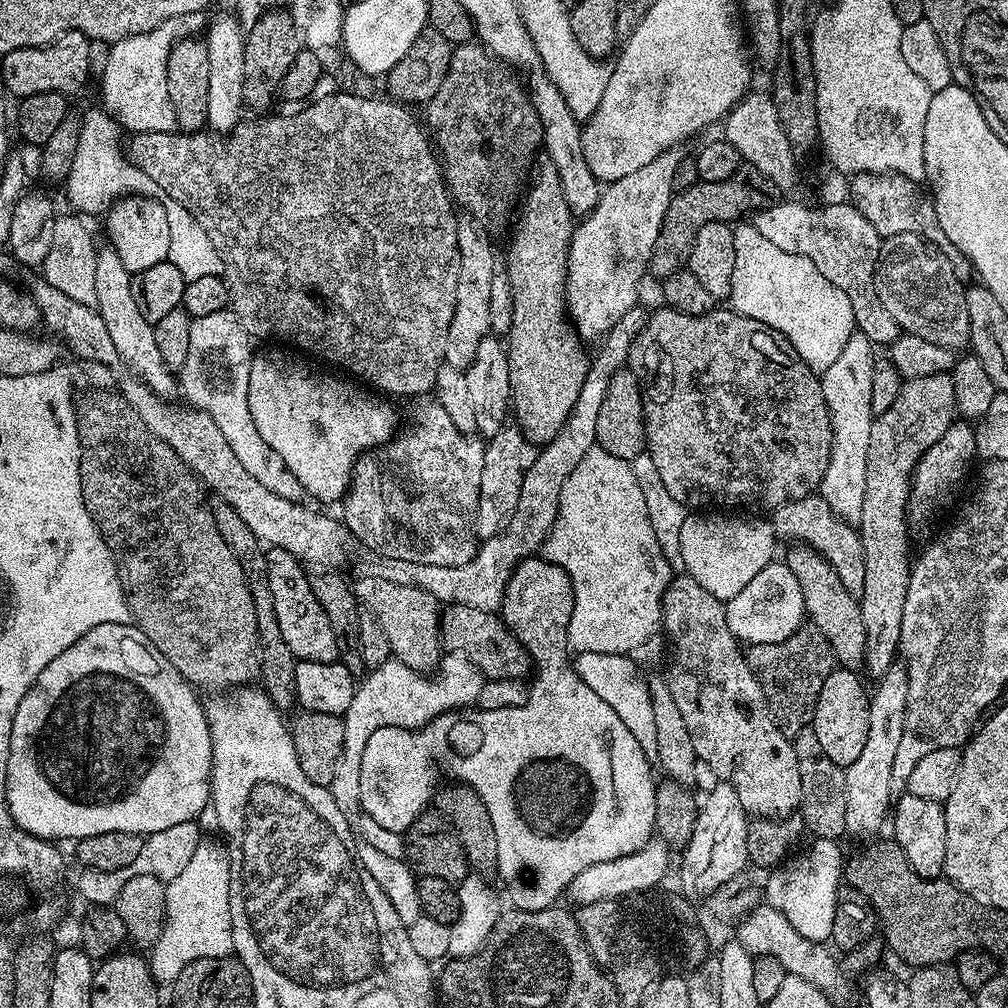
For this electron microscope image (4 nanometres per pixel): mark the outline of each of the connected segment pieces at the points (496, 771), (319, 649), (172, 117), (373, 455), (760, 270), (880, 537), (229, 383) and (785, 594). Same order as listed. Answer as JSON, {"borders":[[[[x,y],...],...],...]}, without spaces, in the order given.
{"borders":[[[[537,554],[534,556],[527,556],[522,563],[514,570],[514,574],[510,578],[510,582],[506,586],[506,594],[504,595],[504,602],[500,605],[499,615],[502,617],[505,626],[513,632],[515,636],[522,642],[522,646],[528,652],[528,657],[532,659],[532,666],[534,675],[530,680],[530,687],[528,690],[528,700],[522,706],[510,706],[506,710],[460,710],[454,712],[446,712],[444,715],[434,718],[428,724],[424,725],[419,730],[411,728],[397,728],[396,726],[386,726],[382,730],[374,730],[374,734],[370,734],[370,738],[366,742],[366,750],[362,750],[362,766],[360,767],[360,808],[363,815],[374,818],[374,822],[379,822],[381,826],[386,826],[386,830],[394,830],[395,832],[404,834],[415,820],[429,807],[430,792],[428,796],[428,784],[424,781],[424,763],[427,760],[433,760],[438,767],[448,767],[453,772],[457,781],[463,782],[469,788],[473,788],[478,794],[478,798],[482,798],[482,802],[486,806],[486,810],[490,814],[490,822],[494,826],[494,838],[498,838],[498,858],[496,859],[495,871],[500,872],[500,876],[504,879],[504,884],[508,887],[508,896],[511,907],[521,908],[522,910],[542,910],[543,908],[551,908],[557,903],[556,900],[560,895],[565,895],[566,889],[571,885],[574,878],[578,878],[578,874],[582,874],[582,870],[586,870],[586,866],[594,866],[594,862],[610,862],[614,858],[622,858],[626,854],[634,854],[639,848],[653,839],[654,829],[656,827],[656,786],[658,783],[657,777],[652,777],[652,768],[654,772],[654,764],[650,759],[649,753],[642,750],[642,746],[638,742],[638,738],[634,738],[634,734],[630,734],[630,730],[626,730],[626,722],[622,722],[622,718],[618,718],[618,714],[614,714],[614,710],[610,710],[610,706],[606,706],[606,702],[602,702],[602,698],[598,698],[598,694],[594,694],[594,690],[590,690],[590,686],[586,686],[586,682],[582,682],[582,678],[578,678],[573,661],[570,659],[570,645],[568,643],[568,627],[570,626],[570,614],[574,610],[574,594],[572,593],[572,583],[566,574],[566,570],[562,570],[562,566],[558,566],[554,562],[544,559],[543,555]]],[[[268,548],[266,558],[266,574],[270,582],[270,598],[274,598],[274,614],[278,614],[278,630],[282,630],[282,638],[286,646],[295,654],[297,661],[337,662],[342,653],[334,630],[330,626],[330,618],[318,606],[318,598],[314,598],[314,590],[305,565],[281,548]]],[[[201,12],[168,18],[154,30],[120,39],[107,49],[104,71],[100,75],[104,90],[102,106],[125,131],[130,130],[132,134],[164,133],[177,127],[176,115],[166,88],[166,66],[174,44],[199,33],[196,31],[201,31],[206,24],[204,18]]],[[[429,402],[425,408],[420,408],[416,412],[416,417],[412,420],[412,436],[416,440],[411,440],[403,430],[397,431],[392,439],[385,444],[379,445],[359,457],[356,461],[356,468],[352,471],[352,483],[342,501],[343,507],[348,507],[348,512],[352,515],[350,531],[357,541],[360,540],[372,552],[377,552],[380,556],[385,556],[388,560],[401,560],[404,564],[415,566],[418,564],[429,564],[430,566],[462,566],[470,562],[475,556],[478,547],[478,537],[474,531],[476,523],[476,507],[478,506],[478,494],[482,486],[482,458],[484,457],[485,441],[479,435],[468,434],[461,438],[462,433],[454,422],[450,422],[450,414],[442,410],[442,406],[435,402]]],[[[744,222],[739,227],[734,231],[731,307],[781,332],[808,368],[817,374],[823,373],[833,365],[843,346],[856,332],[850,298],[822,278],[814,262],[804,256],[778,250],[778,246],[764,238],[751,223]]],[[[949,373],[931,374],[929,377],[914,377],[905,379],[904,384],[900,388],[898,398],[894,398],[894,406],[890,406],[890,410],[886,410],[881,416],[875,417],[870,426],[870,444],[869,452],[866,454],[866,492],[863,495],[862,514],[858,521],[858,531],[860,533],[860,541],[862,542],[862,554],[866,558],[866,582],[864,590],[859,597],[860,609],[862,610],[862,626],[866,626],[866,650],[864,651],[863,671],[868,671],[873,678],[879,678],[886,674],[886,670],[890,670],[892,664],[897,663],[898,649],[900,647],[900,635],[902,634],[902,606],[906,606],[906,590],[908,589],[908,577],[910,575],[910,558],[908,560],[908,520],[910,521],[910,501],[912,498],[912,475],[916,473],[916,467],[921,458],[926,454],[926,450],[930,450],[930,446],[934,446],[934,442],[938,442],[938,438],[942,438],[942,434],[946,434],[946,430],[957,419],[956,403],[954,402],[954,382]]],[[[231,310],[219,312],[218,314],[197,316],[193,319],[190,328],[190,354],[187,355],[187,362],[180,369],[178,382],[182,394],[186,396],[185,400],[191,407],[199,409],[201,412],[210,415],[210,418],[216,422],[219,430],[226,437],[226,442],[238,457],[238,462],[258,478],[258,482],[269,486],[284,486],[280,484],[296,484],[294,474],[286,470],[282,458],[262,442],[262,436],[258,428],[254,425],[254,420],[250,416],[248,402],[249,370],[252,365],[254,349],[251,348],[252,338],[248,332],[237,320],[237,316]]],[[[787,563],[767,564],[755,578],[746,582],[746,586],[742,586],[742,590],[738,590],[738,594],[727,600],[724,613],[729,630],[745,645],[782,642],[805,623],[802,586],[798,586],[798,578],[794,578]]]]}

